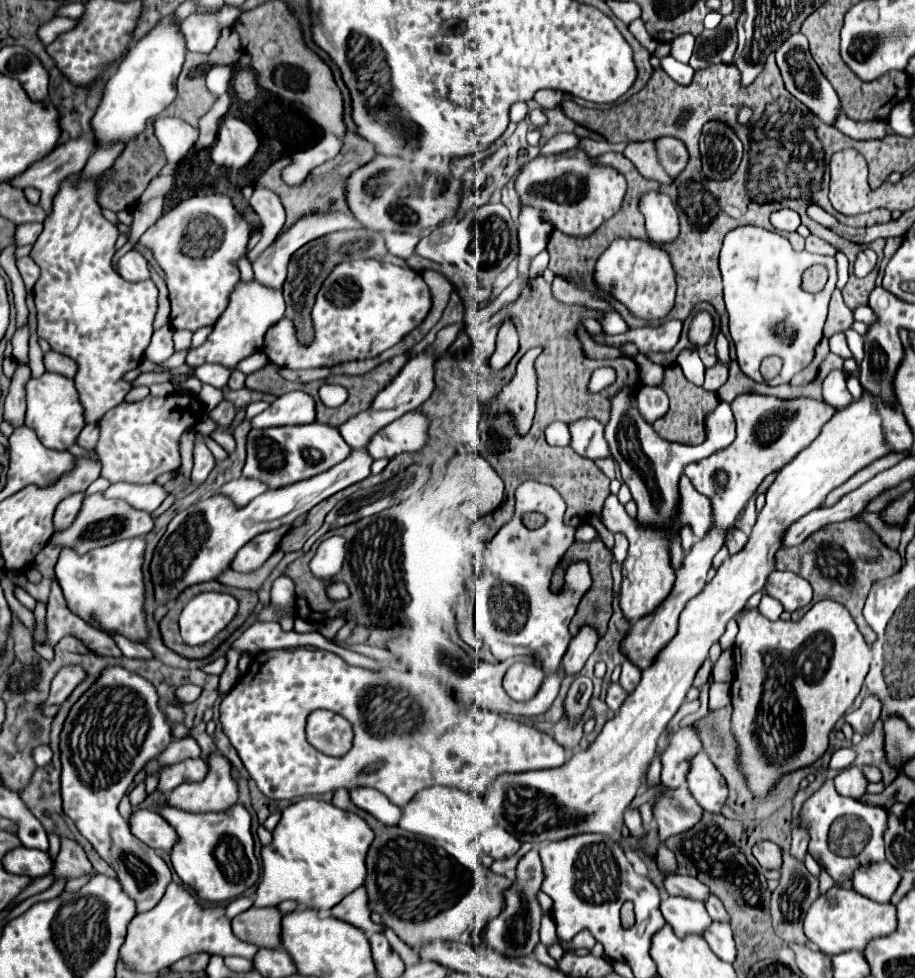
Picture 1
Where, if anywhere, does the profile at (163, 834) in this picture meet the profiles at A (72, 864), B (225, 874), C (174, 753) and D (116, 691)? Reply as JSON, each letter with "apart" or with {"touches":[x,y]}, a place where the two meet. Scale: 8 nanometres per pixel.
{"A":"apart","B":{"touches":[168,825]},"C":"apart","D":{"touches":[140,840]}}

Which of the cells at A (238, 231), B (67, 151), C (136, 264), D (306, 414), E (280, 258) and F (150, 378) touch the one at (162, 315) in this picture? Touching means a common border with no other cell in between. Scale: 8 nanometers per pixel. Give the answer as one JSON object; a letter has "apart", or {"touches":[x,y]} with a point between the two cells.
{"A":{"touches":[169,301]},"B":"apart","C":{"touches":[149,271]},"D":"apart","E":"apart","F":"apart"}

